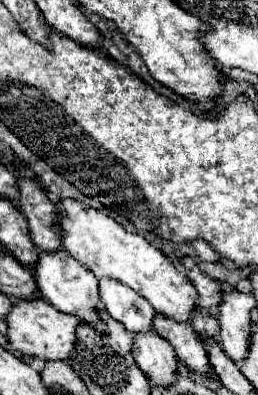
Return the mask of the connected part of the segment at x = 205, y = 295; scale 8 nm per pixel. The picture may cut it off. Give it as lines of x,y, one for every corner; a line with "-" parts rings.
185,256
185,258
181,258
181,262
187,268
189,282
197,288
197,308
205,310
209,314
217,314
217,306
221,302
221,284
209,276
205,276
197,268
193,258

